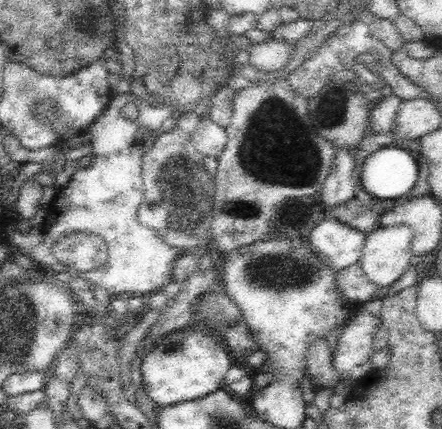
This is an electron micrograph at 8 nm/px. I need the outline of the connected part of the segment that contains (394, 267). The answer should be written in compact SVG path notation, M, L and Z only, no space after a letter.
M396 226L376 228L365 238L359 264L366 278L377 287L389 287L410 267L412 229Z

